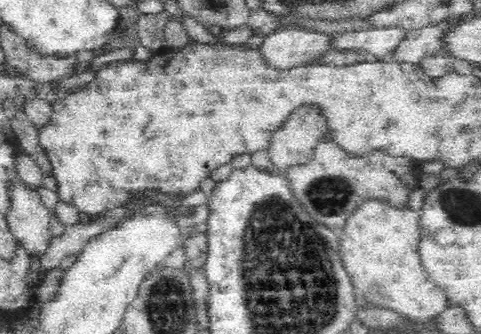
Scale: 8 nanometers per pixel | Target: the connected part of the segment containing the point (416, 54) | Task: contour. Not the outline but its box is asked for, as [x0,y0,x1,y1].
[387,21,454,64]

